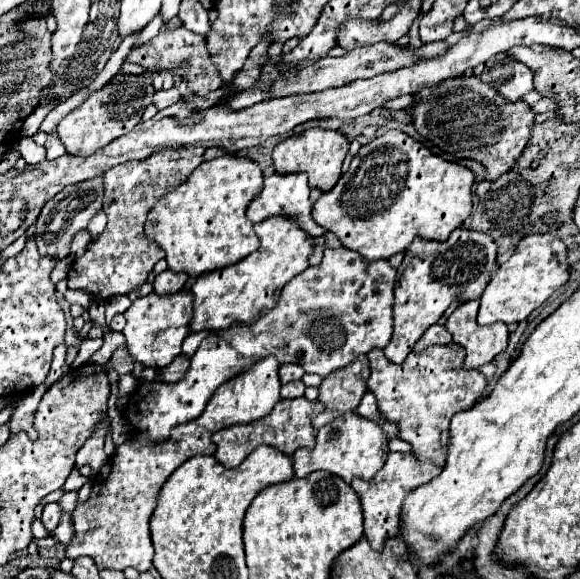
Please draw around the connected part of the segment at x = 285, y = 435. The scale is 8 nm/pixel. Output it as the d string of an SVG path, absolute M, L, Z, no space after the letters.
M305 397L283 399L275 405L275 409L265 419L259 419L259 421L253 421L253 423L247 423L247 425L233 425L229 429L219 431L213 437L213 441L217 445L215 459L219 463L223 463L225 467L237 467L259 445L271 445L285 455L293 455L299 447L313 449L315 447L315 429L311 425L311 421L313 421L315 415L319 415L323 411L325 411L325 405L319 403L319 401L309 401Z

